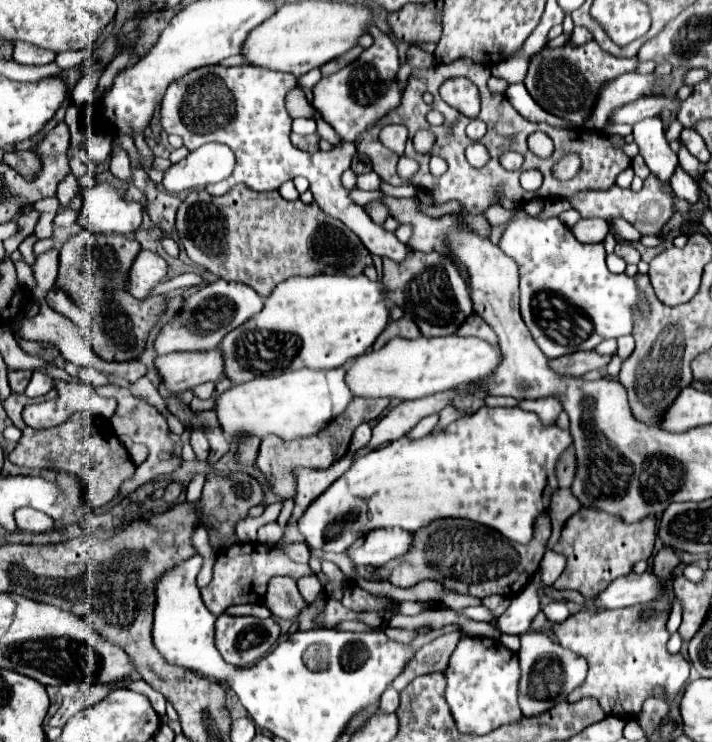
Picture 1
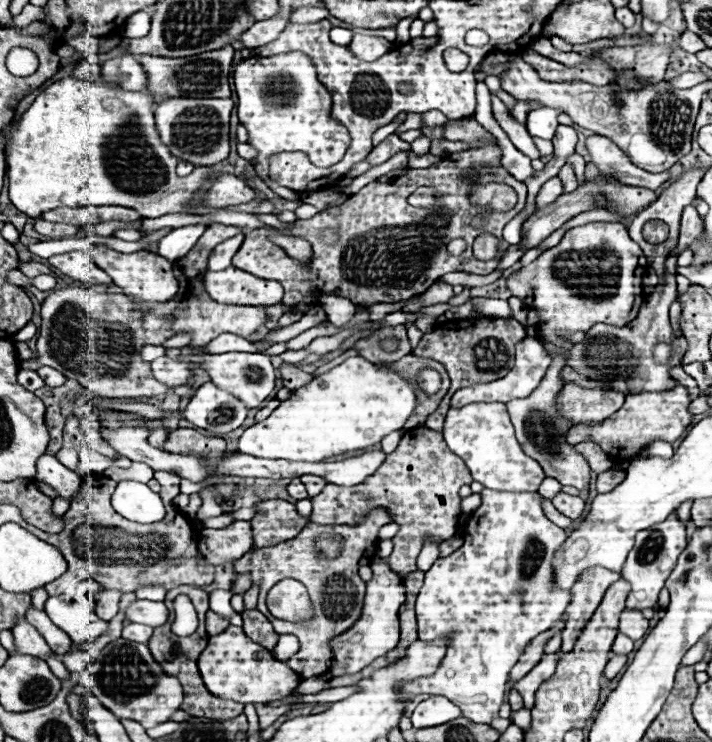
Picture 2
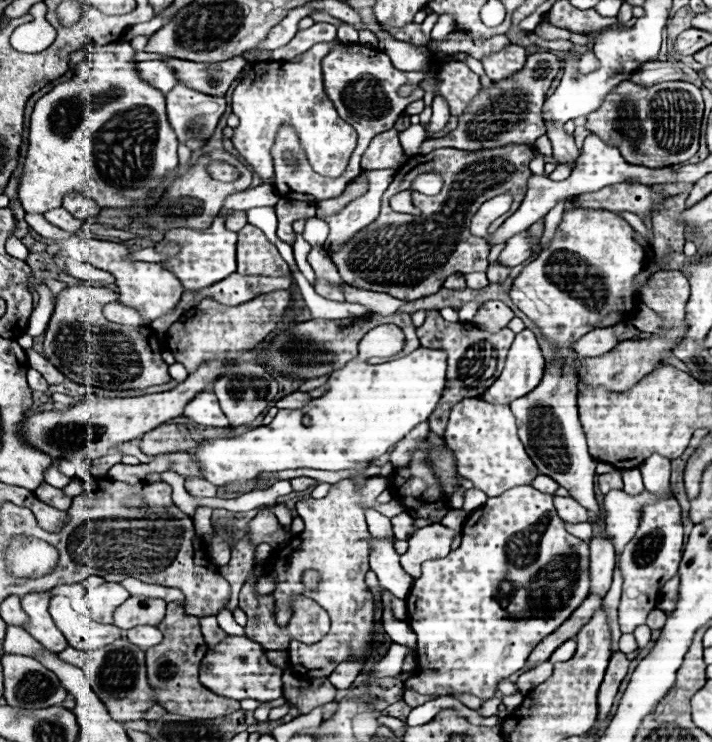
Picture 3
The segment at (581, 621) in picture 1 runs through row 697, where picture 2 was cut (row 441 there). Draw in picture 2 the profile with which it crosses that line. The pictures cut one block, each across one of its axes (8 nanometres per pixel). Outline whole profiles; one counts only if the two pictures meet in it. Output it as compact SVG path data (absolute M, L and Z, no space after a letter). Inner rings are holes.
M676 384L674 388L662 390L662 392L628 394L624 406L616 414L612 414L610 418L606 418L600 424L576 424L576 426L572 426L568 430L566 440L570 444L594 442L610 456L610 460L614 460L616 464L622 464L622 462L638 456L640 450L652 440L676 442L686 432L686 428L690 426L690 422L694 418L694 414L688 412L690 402L692 402L690 394L688 394L686 386L682 386L682 384Z

